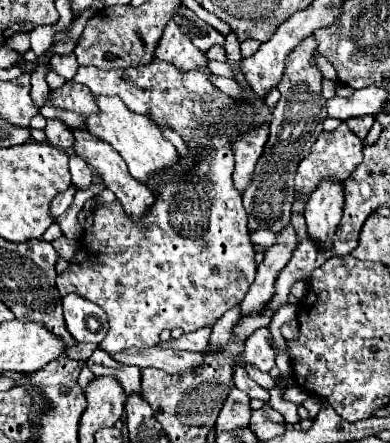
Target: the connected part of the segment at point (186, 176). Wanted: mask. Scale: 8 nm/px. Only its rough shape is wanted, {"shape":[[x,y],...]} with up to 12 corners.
{"shape":[[230,135],[132,221],[94,209],[62,297],[106,353],[214,325],[256,275]]}

